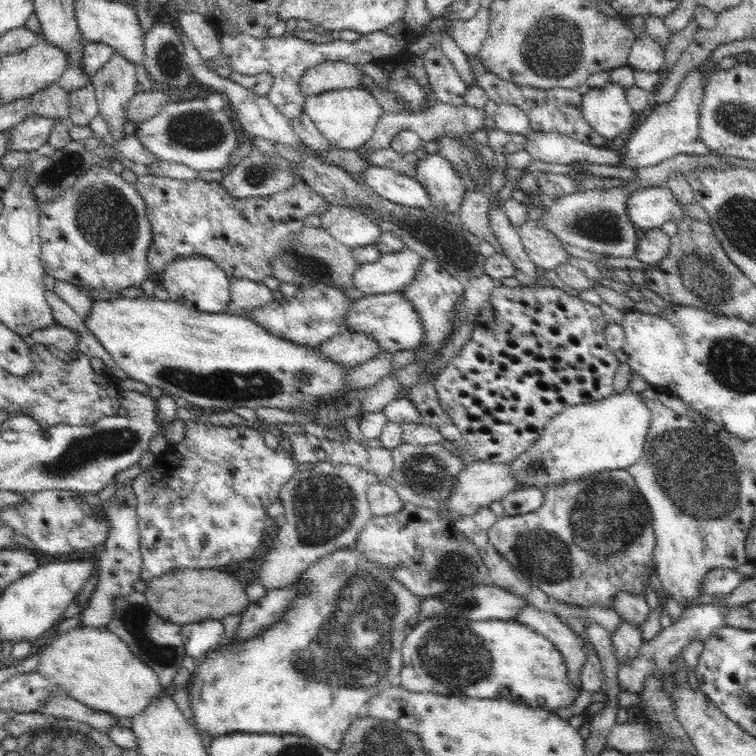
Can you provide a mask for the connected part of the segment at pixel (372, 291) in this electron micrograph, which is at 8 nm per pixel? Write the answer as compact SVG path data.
M404 246L398 252L383 254L376 262L360 265L353 274L352 283L364 297L401 293L414 280L415 272L423 260L417 252Z

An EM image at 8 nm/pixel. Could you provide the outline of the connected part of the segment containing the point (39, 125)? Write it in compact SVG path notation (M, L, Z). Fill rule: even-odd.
M30 114L22 122L9 129L9 149L36 151L39 146L49 142L49 132L53 119L40 115Z

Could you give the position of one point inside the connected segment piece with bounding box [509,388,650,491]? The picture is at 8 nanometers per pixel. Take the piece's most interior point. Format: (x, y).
(608, 434)

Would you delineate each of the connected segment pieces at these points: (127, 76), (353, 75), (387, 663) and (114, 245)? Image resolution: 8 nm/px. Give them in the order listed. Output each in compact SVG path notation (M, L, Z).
M115 52L104 66L93 74L91 80L96 93L98 114L106 120L110 140L119 141L126 136L123 130L126 105L136 94L136 67L124 54Z
M324 61L307 68L300 76L300 93L307 97L330 90L358 88L363 75L355 65L342 61Z
M348 546L340 550L334 550L328 556L318 558L314 565L311 565L304 573L300 574L300 581L304 581L308 585L308 592L300 594L296 598L296 602L292 604L292 608L274 624L270 624L258 636L254 636L243 641L236 641L231 645L220 646L220 648L210 649L204 654L203 659L198 659L194 667L193 673L189 678L190 689L187 690L190 701L193 722L195 728L201 734L208 736L220 736L220 734L231 733L268 733L268 734L295 734L296 736L305 736L336 753L342 746L342 738L344 732L348 730L348 726L354 722L359 716L362 708L378 691L398 684L403 667L403 658L400 654L402 650L402 642L406 638L404 628L407 628L406 622L417 613L417 606L421 601L421 597L408 590L401 582L392 578L390 573L386 573L384 569L380 569L378 565L372 565L370 560L366 560L355 546Z
M101 161L101 166L98 166L96 164L93 164L84 174L79 174L76 177L76 182L69 188L69 189L64 189L57 197L54 197L53 199L50 199L49 201L44 201L41 206L40 206L40 222L39 222L39 237L40 237L40 242L41 242L41 261L42 261L42 266L44 267L45 274L50 276L50 278L54 280L62 280L63 282L68 282L68 283L74 283L75 286L78 287L87 287L89 290L90 289L106 289L110 293L113 293L115 295L120 295L120 293L127 288L130 287L135 287L135 288L140 288L141 284L151 278L150 272L148 272L148 257L147 257L147 252L148 248L150 248L150 244L152 244L152 223L150 223L150 219L148 219L148 215L146 215L146 201L144 201L144 197L136 191L136 187L134 187L134 183L130 183L126 181L124 177L122 177L121 174L116 174L112 169L110 169L110 166L105 166L105 163L102 164Z

